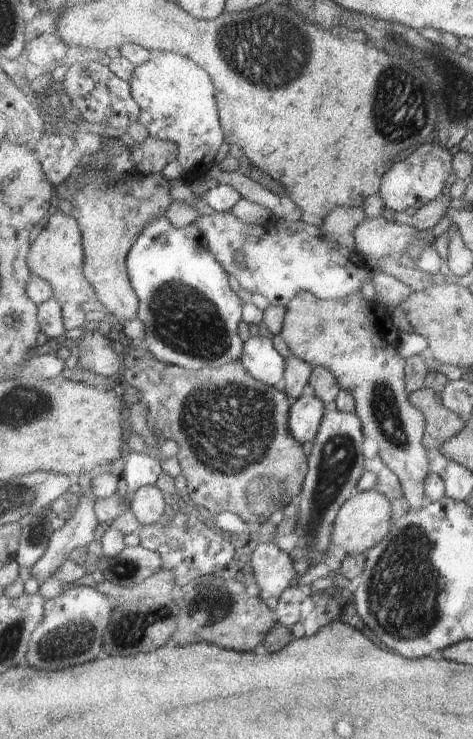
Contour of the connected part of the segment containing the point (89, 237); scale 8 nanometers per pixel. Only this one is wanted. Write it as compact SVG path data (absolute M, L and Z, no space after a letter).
M77 167L63 184L56 187L55 196L57 209L70 215L80 224L85 251L84 273L95 287L98 300L105 306L106 312L113 315L114 324L120 328L123 322L138 319L140 300L128 273L128 254L150 224L166 216L175 202L169 194L167 179L161 173L144 175L139 170L127 173L124 177L114 177L105 169Z

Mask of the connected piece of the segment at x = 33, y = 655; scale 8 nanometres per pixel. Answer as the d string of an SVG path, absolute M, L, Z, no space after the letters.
M74 586L63 590L58 597L46 599L44 619L30 638L29 664L43 670L61 670L95 660L103 650L103 634L109 628L111 614L113 599L95 587Z

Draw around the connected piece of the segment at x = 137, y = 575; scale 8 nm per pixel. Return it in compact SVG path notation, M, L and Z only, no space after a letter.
M138 544L136 547L125 547L116 557L103 556L98 568L109 582L125 588L139 586L149 576L161 570L162 558L157 552Z

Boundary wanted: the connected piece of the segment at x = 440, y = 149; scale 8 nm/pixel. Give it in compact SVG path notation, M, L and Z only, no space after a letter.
M427 140L407 158L392 163L391 168L383 174L383 190L379 190L385 208L404 212L407 208L419 209L422 205L435 200L439 194L447 191L447 180L453 174L451 150L439 141Z

